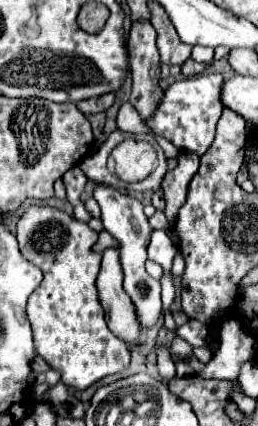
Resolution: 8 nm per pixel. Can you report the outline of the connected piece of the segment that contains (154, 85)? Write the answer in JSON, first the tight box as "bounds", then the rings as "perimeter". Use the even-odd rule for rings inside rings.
{"bounds":[128,19,164,119],"perimeter":[[[148,19],[134,21],[128,37],[130,65],[132,65],[132,95],[130,103],[140,113],[142,119],[148,119],[160,103],[164,89],[160,83],[160,55],[156,47],[156,31]]]}

